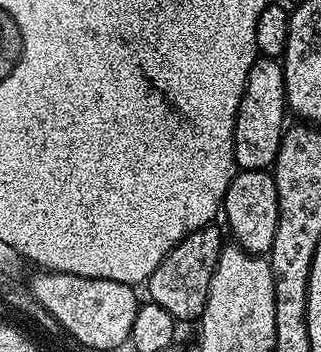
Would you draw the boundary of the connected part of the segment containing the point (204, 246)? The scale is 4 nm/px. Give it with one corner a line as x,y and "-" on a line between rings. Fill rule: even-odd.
210,225
191,233
182,243
175,245
175,249
157,266
157,272
147,281
148,298
167,309
167,313
171,313
178,321
200,320
205,312
209,286
213,281
222,250
221,231
217,225

